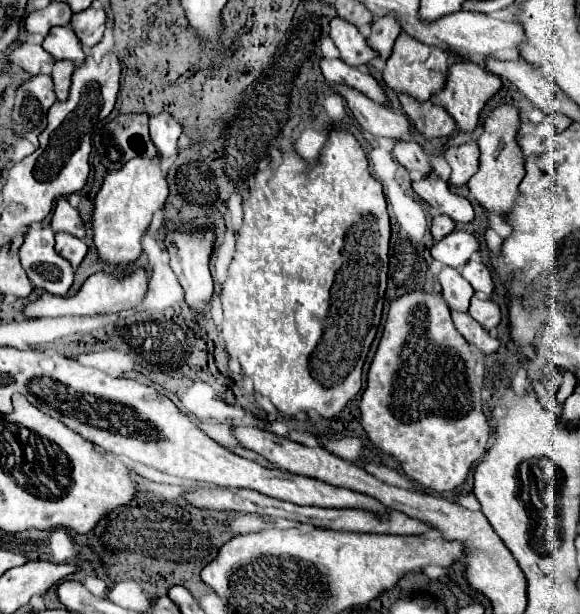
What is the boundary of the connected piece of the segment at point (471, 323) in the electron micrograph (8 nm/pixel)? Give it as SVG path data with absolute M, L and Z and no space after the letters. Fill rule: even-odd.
M451 312L453 316L453 324L457 328L457 332L473 346L477 346L477 350L481 350L485 356L493 354L497 348L499 348L499 340L491 338L487 334L487 330L483 330L469 314L463 314L463 312Z

